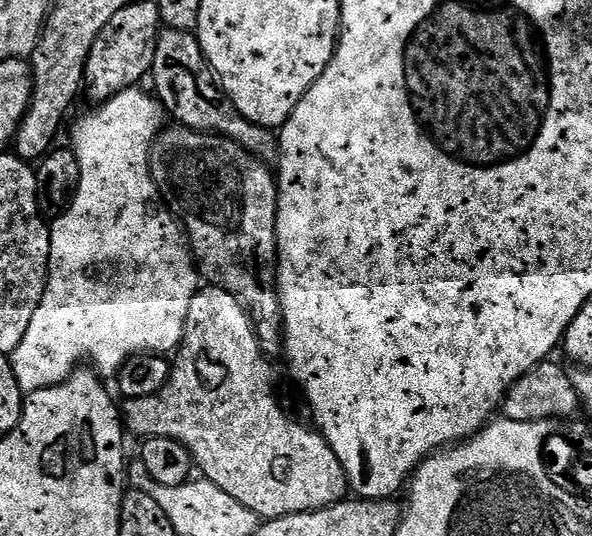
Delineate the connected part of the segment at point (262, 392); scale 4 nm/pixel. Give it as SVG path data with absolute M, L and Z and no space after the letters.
M216 286L198 287L196 294L191 298L191 310L187 310L187 322L179 345L181 356L172 357L172 359L174 358L173 368L171 364L171 371L167 376L169 385L166 388L164 385L152 396L134 396L126 399L125 405L122 403L119 408L124 427L132 435L134 432L135 435L141 436L140 438L164 438L180 442L189 452L196 471L198 468L201 471L198 473L204 479L219 486L219 490L225 491L226 494L231 494L231 498L235 498L235 502L243 502L243 506L247 506L247 510L251 510L258 518L277 520L280 516L290 516L300 512L317 512L320 508L329 508L332 504L346 499L347 493L350 491L349 479L345 477L345 471L339 458L333 453L331 446L325 441L325 437L321 435L320 431L300 424L295 417L289 416L288 410L281 405L281 400L277 397L276 390L273 389L273 372L269 369L270 361L265 358L263 350L260 349L254 321L251 319L250 313L249 316L247 313L249 313L247 308L237 300L236 295L230 289Z

